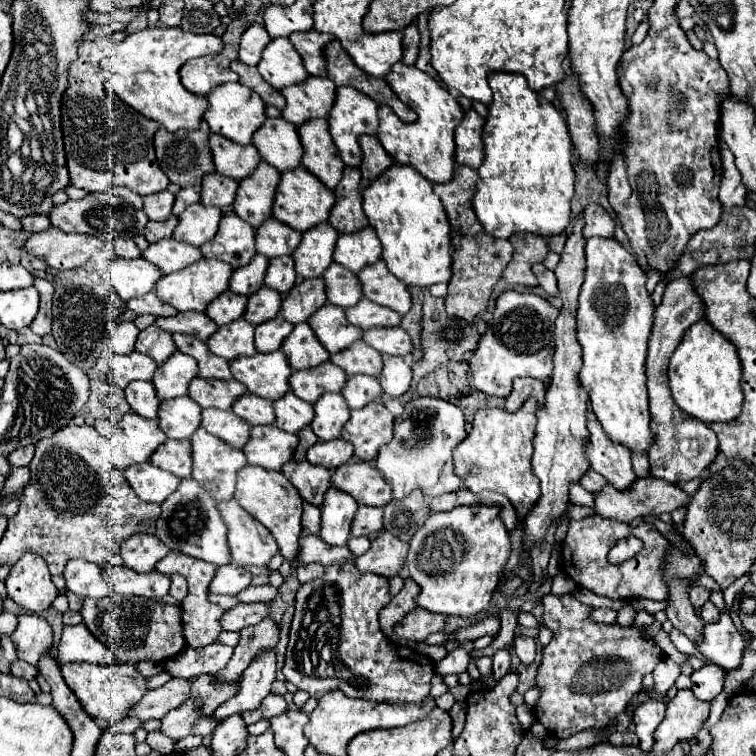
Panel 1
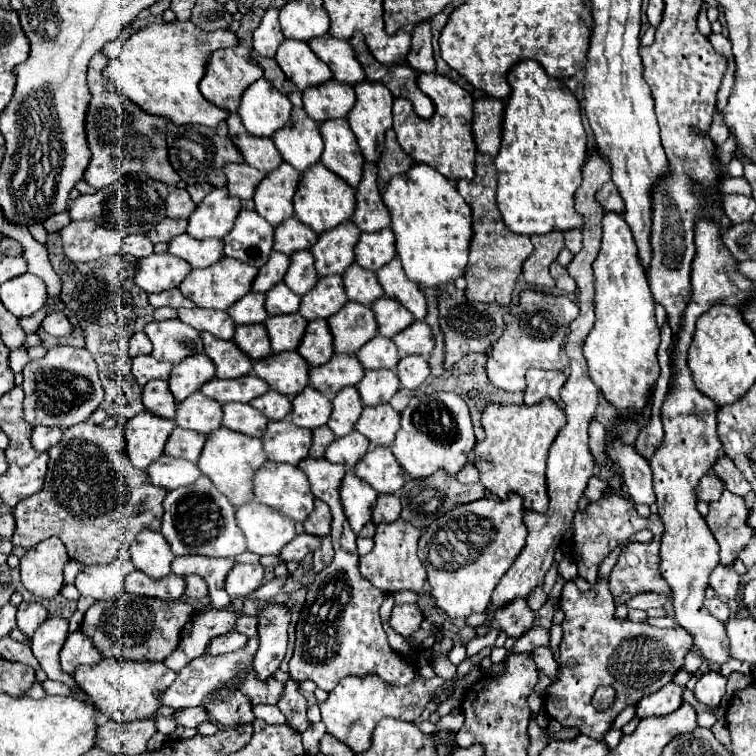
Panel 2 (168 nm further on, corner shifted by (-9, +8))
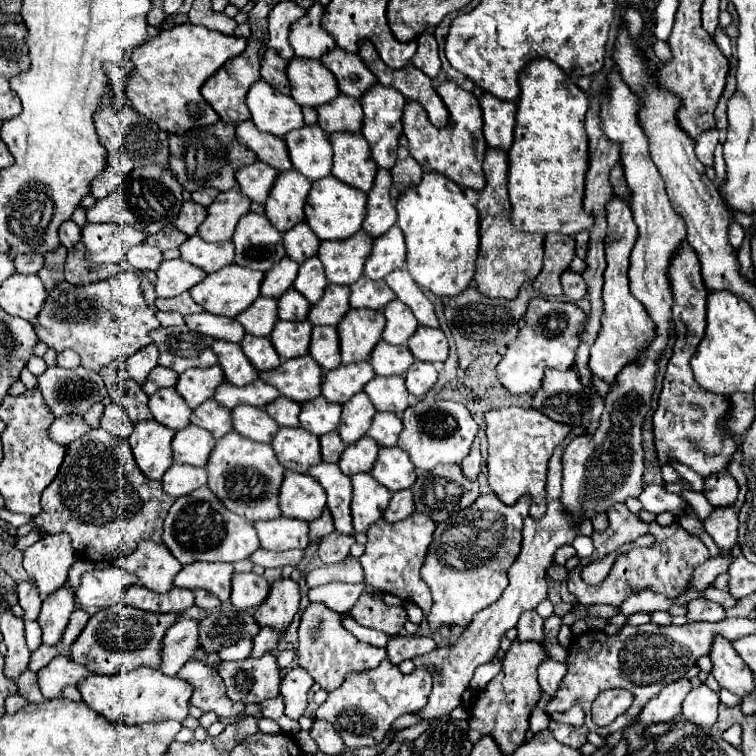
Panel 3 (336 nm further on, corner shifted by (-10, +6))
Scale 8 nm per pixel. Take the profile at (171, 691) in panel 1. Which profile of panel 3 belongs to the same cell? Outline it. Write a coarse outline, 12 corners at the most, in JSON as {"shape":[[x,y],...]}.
{"shape":[[262,628],[254,638],[254,654],[276,650],[284,634]]}

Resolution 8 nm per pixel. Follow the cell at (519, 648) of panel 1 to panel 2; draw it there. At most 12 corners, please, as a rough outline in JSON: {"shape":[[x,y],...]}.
{"shape":[[547,646],[533,648],[531,656],[541,674],[557,676],[557,662]]}

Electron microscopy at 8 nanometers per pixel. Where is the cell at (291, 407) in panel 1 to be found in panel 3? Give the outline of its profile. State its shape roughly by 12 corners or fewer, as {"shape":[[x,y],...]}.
{"shape":[[324,396],[302,404],[300,424],[316,436],[338,428],[342,406]]}

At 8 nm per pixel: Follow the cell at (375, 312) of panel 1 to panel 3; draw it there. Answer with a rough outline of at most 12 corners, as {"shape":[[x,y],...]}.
{"shape":[[400,300],[384,308],[384,340],[406,344],[418,320]]}

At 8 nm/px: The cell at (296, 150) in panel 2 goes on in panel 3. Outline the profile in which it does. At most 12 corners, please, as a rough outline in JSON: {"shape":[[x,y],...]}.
{"shape":[[318,124],[284,136],[294,170],[308,180],[332,172],[332,146]]}

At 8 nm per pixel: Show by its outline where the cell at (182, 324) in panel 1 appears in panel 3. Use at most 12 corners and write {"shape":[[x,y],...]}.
{"shape":[[208,312],[184,318],[190,330],[218,340],[242,342],[236,318]]}

